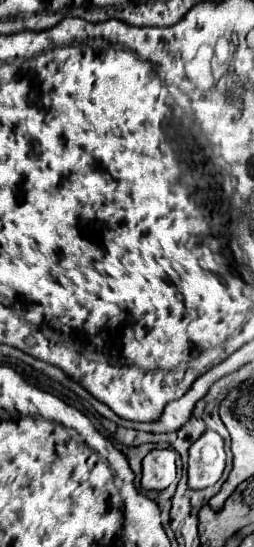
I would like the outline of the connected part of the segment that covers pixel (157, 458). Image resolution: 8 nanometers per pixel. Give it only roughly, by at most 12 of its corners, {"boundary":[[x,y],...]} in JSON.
{"boundary":[[152,450],[142,460],[142,488],[164,490],[176,478],[176,454]]}

